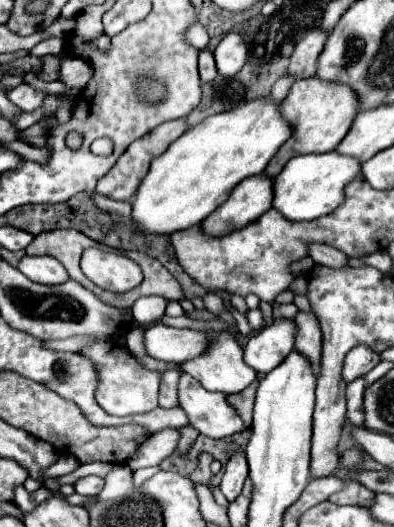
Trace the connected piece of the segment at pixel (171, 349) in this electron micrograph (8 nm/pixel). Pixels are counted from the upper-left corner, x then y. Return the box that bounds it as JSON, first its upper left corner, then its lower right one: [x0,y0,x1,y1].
[144,324,206,364]

